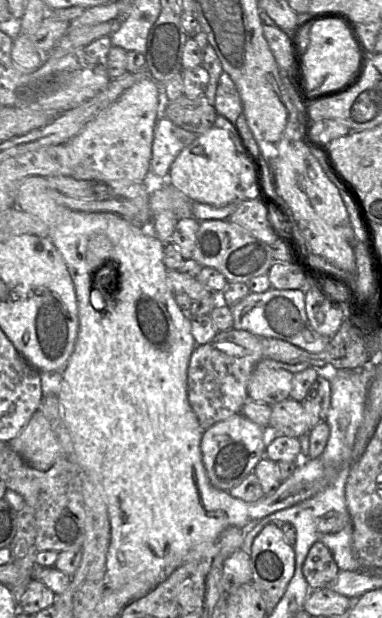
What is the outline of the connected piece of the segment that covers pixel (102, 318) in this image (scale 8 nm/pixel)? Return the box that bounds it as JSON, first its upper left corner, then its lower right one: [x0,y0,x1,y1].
[16,176,327,591]

